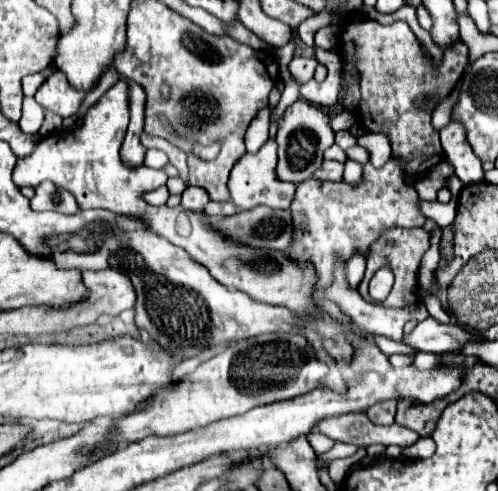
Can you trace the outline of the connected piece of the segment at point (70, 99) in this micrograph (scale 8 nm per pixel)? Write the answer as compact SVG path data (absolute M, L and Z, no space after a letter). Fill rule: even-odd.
M55 71L37 91L37 103L53 109L63 119L77 113L83 97L85 93L75 93L71 85L67 85L67 79L63 77L63 73L59 71Z

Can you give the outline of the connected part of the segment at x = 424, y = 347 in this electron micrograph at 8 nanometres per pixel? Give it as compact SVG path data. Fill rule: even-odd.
M427 317L425 321L417 323L413 333L403 335L401 343L409 345L417 351L445 353L445 351L455 349L455 345L459 345L459 341L463 341L463 337L481 341L481 337L473 337L469 331L465 331L459 325L443 325L443 323L435 321L433 317Z

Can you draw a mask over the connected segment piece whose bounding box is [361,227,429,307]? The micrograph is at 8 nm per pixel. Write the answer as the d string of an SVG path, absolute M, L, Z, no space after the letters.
M395 227L389 229L381 241L377 241L377 245L373 245L373 253L367 259L367 271L365 277L361 281L361 293L367 293L367 285L373 277L373 273L383 267L385 263L389 263L389 267L393 269L394 285L391 295L387 299L387 307L405 307L411 305L415 301L419 301L419 293L417 293L417 269L421 263L423 253L429 249L429 233L423 231L421 227L417 229L403 229L403 227Z

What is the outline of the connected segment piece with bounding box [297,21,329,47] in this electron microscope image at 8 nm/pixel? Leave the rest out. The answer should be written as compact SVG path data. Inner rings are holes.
M303 21L299 27L297 27L297 33L301 37L301 41L307 45L307 47L313 47L313 35L315 35L315 29L319 29L319 25L325 25L329 21Z

